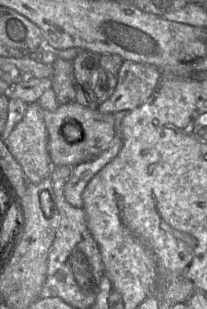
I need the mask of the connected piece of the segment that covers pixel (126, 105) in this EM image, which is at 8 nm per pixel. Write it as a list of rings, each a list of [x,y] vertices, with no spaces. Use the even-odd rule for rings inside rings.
[[[123,61],[113,94],[98,105],[105,114],[128,112],[145,103],[152,95],[162,71],[153,65]]]

